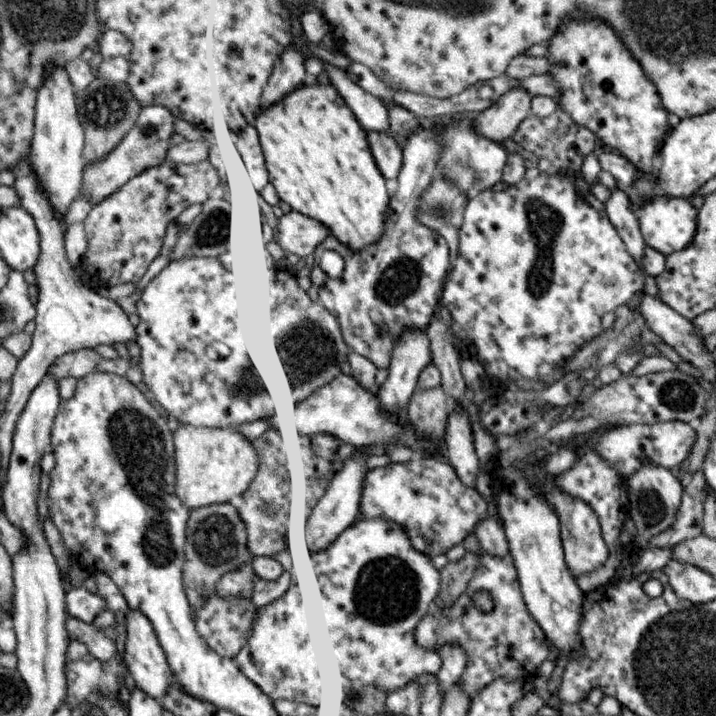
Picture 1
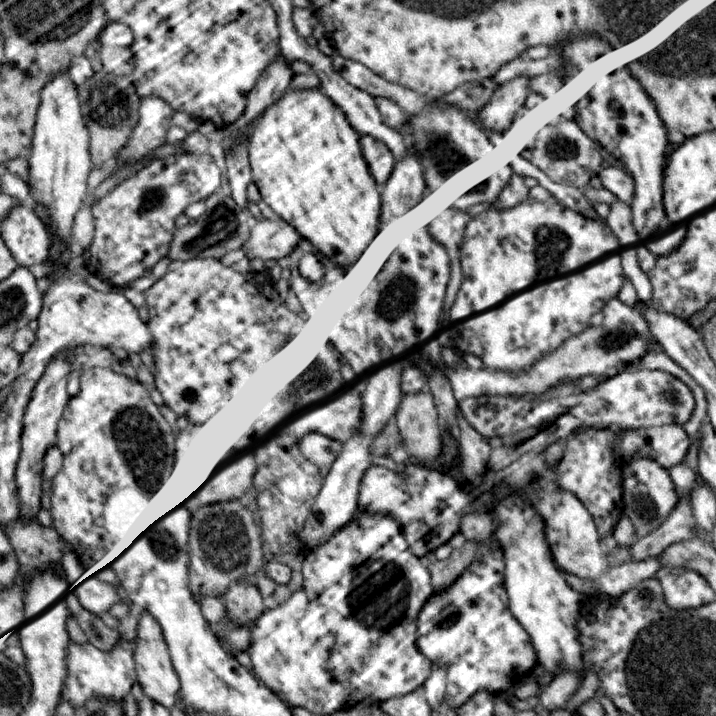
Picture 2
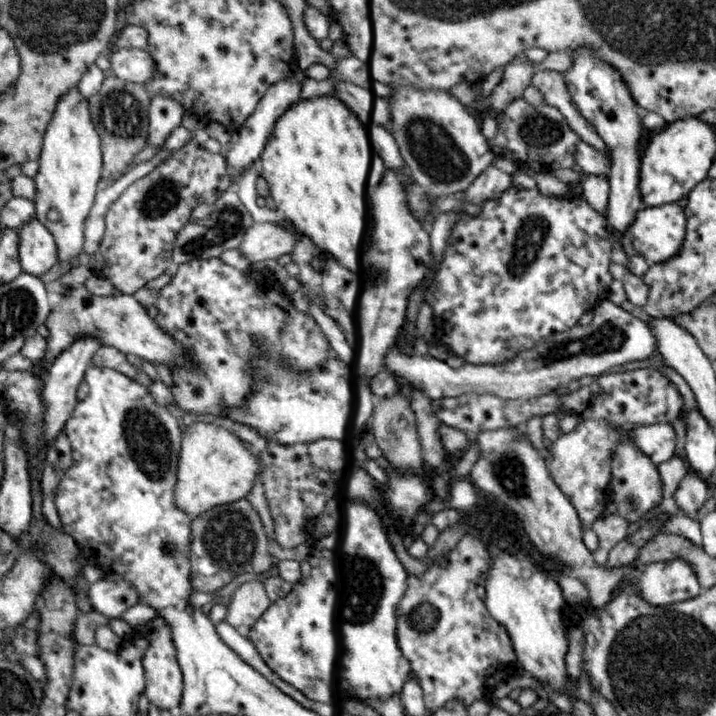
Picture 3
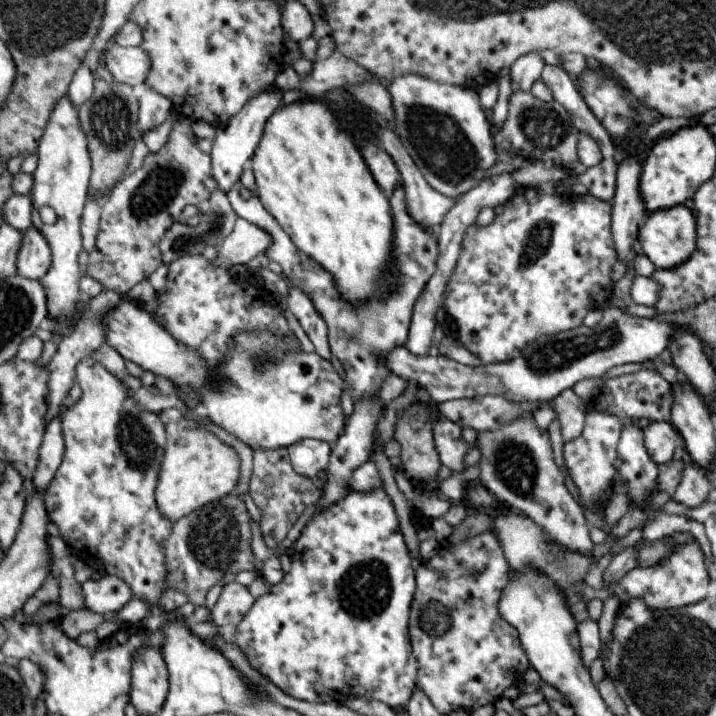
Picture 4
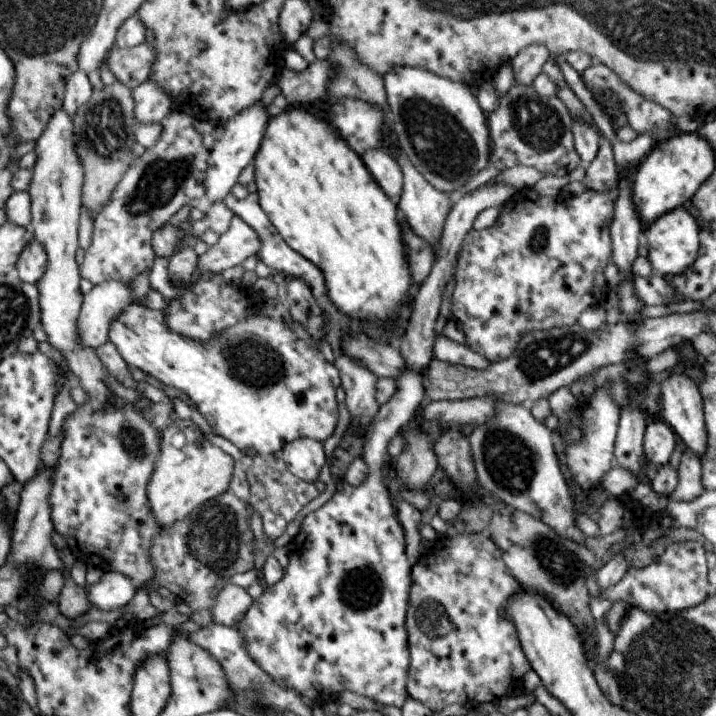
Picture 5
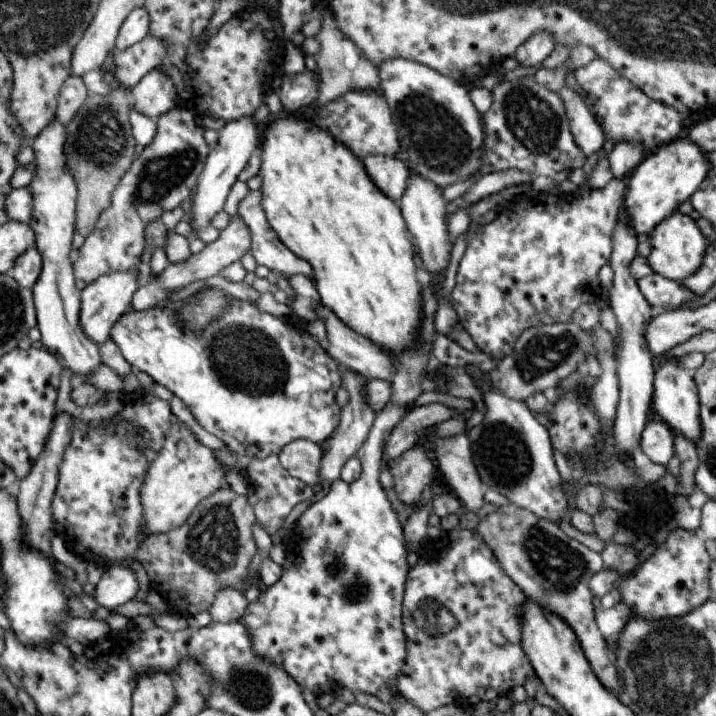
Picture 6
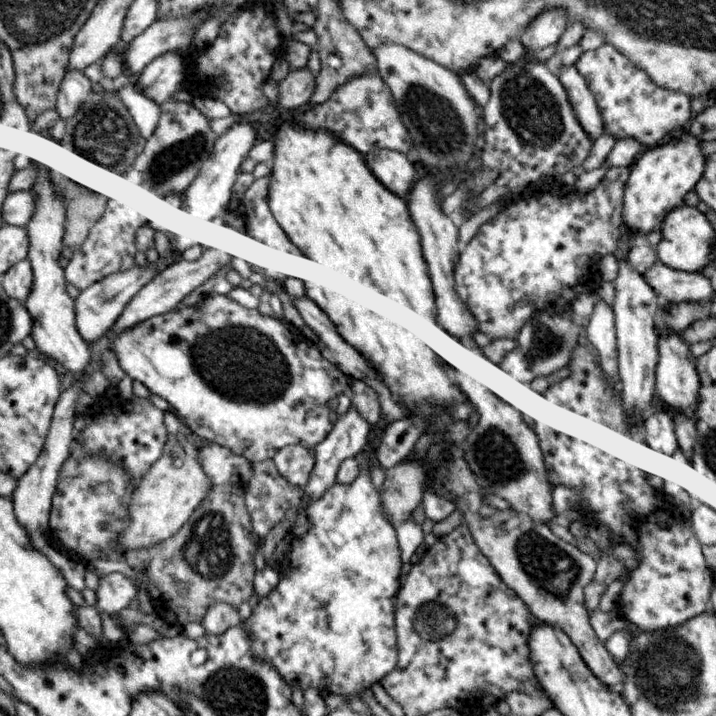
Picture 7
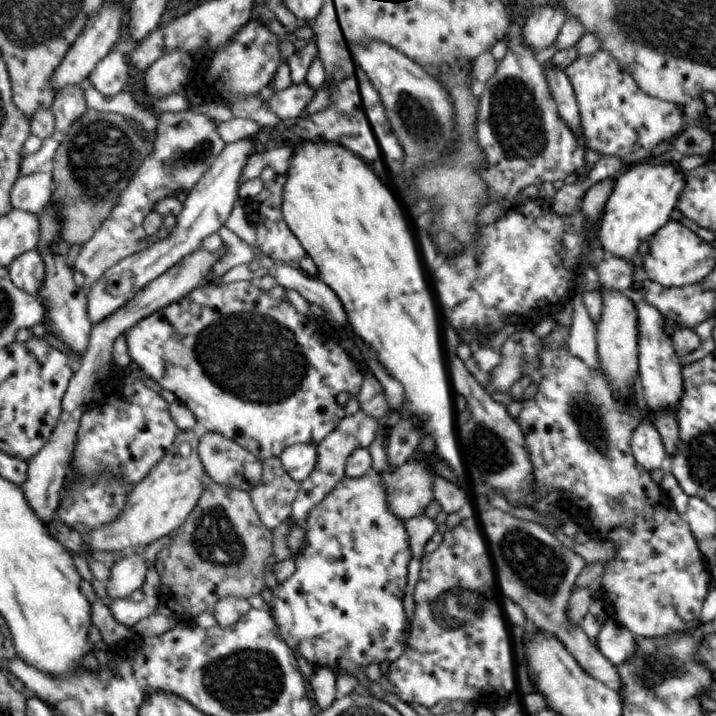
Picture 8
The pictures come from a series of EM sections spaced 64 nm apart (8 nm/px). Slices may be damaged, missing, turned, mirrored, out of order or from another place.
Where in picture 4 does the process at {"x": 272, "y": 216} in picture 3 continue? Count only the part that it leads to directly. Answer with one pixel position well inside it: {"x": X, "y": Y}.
{"x": 362, "y": 335}

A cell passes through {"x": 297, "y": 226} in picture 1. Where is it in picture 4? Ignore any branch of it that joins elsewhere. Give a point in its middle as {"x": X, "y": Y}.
{"x": 247, "y": 242}

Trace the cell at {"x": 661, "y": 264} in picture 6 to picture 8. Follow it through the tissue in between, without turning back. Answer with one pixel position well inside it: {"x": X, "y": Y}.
{"x": 676, "y": 258}

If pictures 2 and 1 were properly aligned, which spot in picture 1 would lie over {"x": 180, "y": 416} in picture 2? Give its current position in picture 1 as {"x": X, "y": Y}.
{"x": 173, "y": 414}

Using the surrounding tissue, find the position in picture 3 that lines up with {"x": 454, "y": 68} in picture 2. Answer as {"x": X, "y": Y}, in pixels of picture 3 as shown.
{"x": 449, "y": 69}

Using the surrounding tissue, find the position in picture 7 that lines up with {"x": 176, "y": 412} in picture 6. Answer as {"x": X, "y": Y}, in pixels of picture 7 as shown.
{"x": 173, "y": 417}

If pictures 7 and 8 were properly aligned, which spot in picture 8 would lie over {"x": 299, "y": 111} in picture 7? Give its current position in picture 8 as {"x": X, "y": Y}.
{"x": 305, "y": 117}

